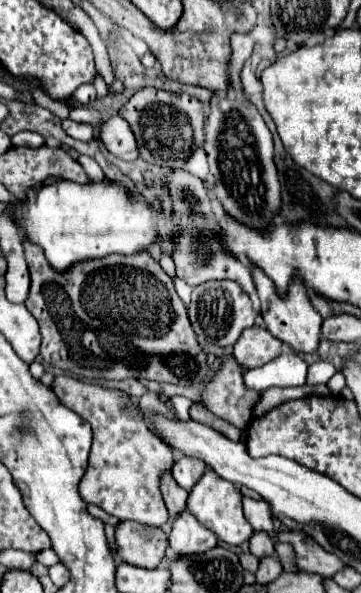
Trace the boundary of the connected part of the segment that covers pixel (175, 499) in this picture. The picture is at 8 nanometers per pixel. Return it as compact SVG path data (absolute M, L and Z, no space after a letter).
M164 472L160 476L160 492L162 492L162 498L166 502L166 508L170 512L170 520L176 518L176 514L180 514L182 510L186 510L188 492L174 482L174 478L172 478L170 472Z

